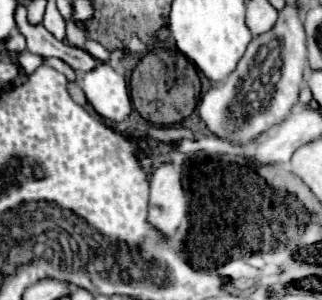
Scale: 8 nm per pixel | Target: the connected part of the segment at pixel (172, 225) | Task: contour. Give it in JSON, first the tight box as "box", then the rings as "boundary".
{"box":[148,165,188,241],"boundary":[[[162,165],[154,171],[150,183],[148,223],[160,233],[164,241],[170,241],[188,211],[188,199],[182,189],[182,175],[172,165]]]}

